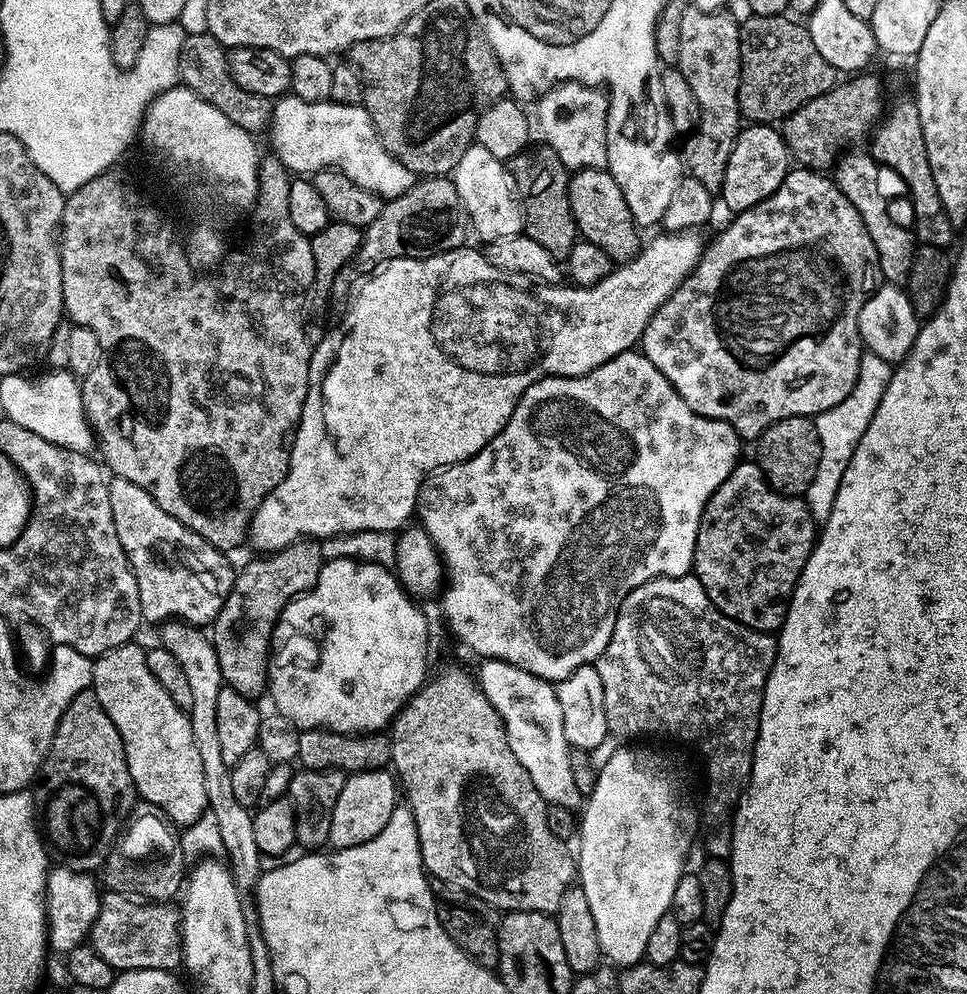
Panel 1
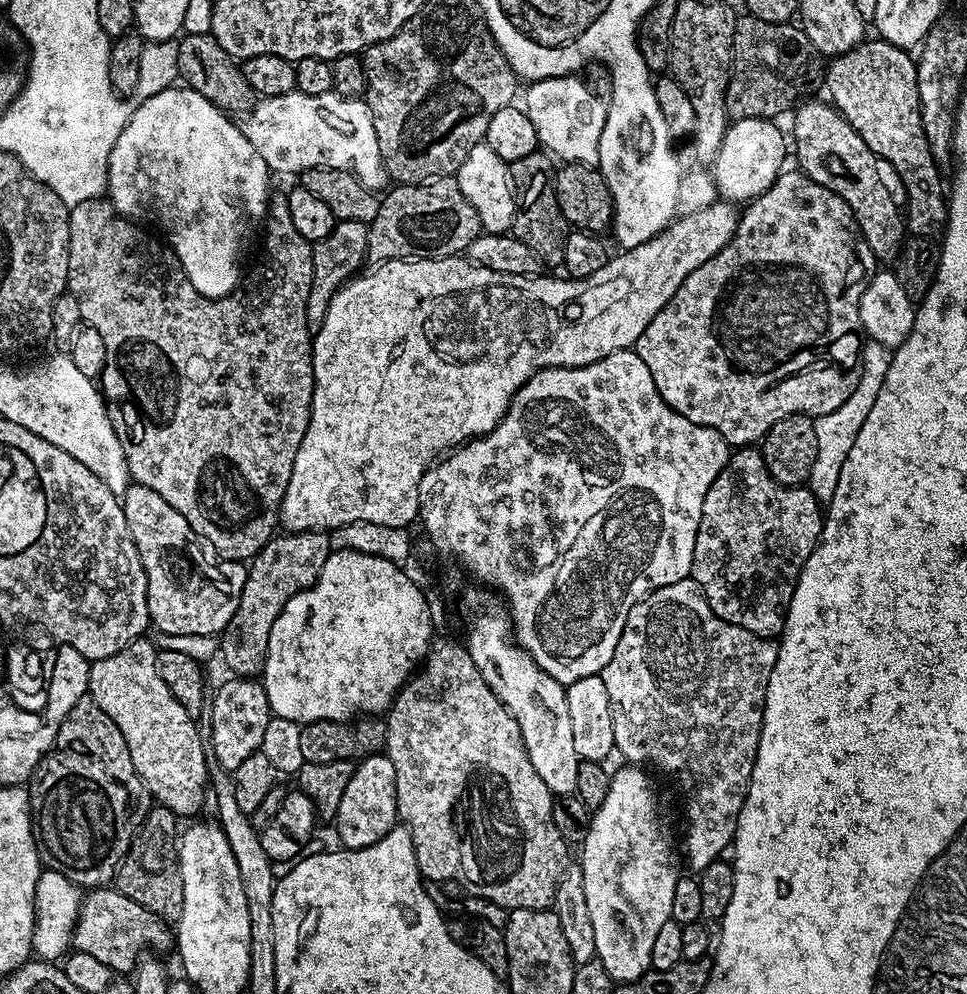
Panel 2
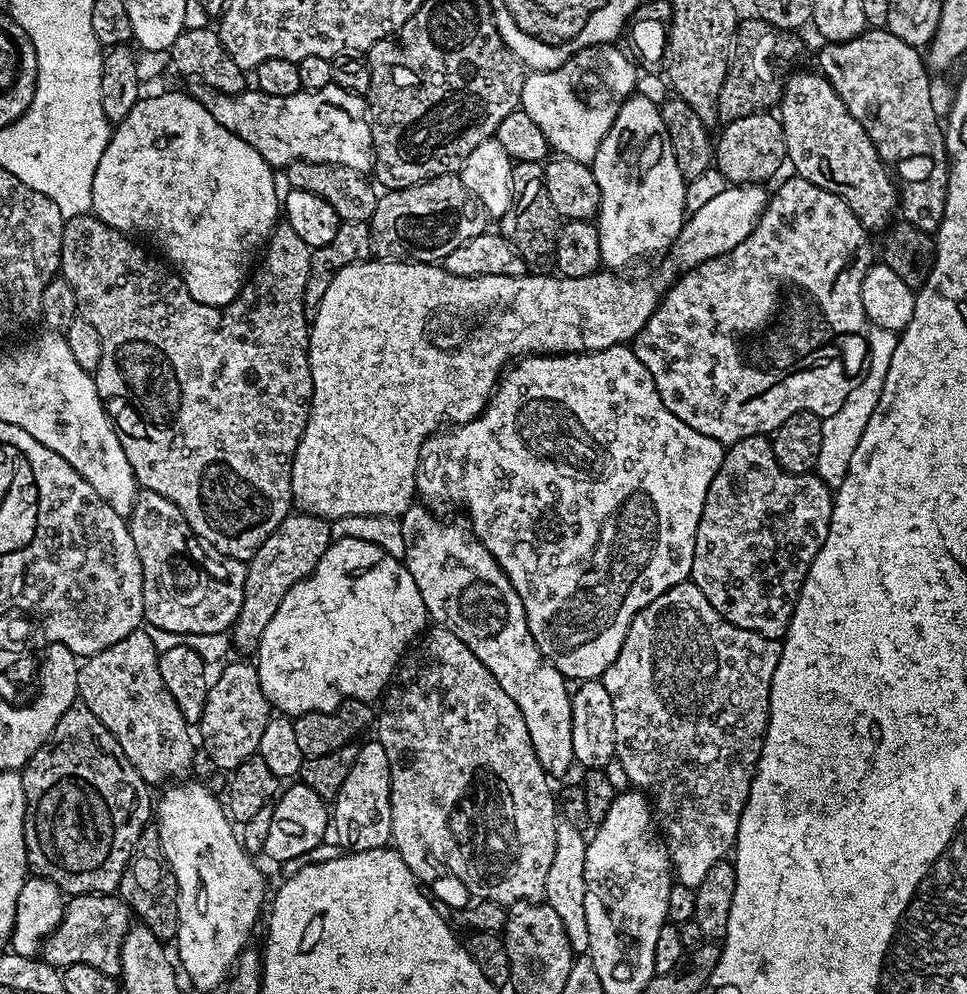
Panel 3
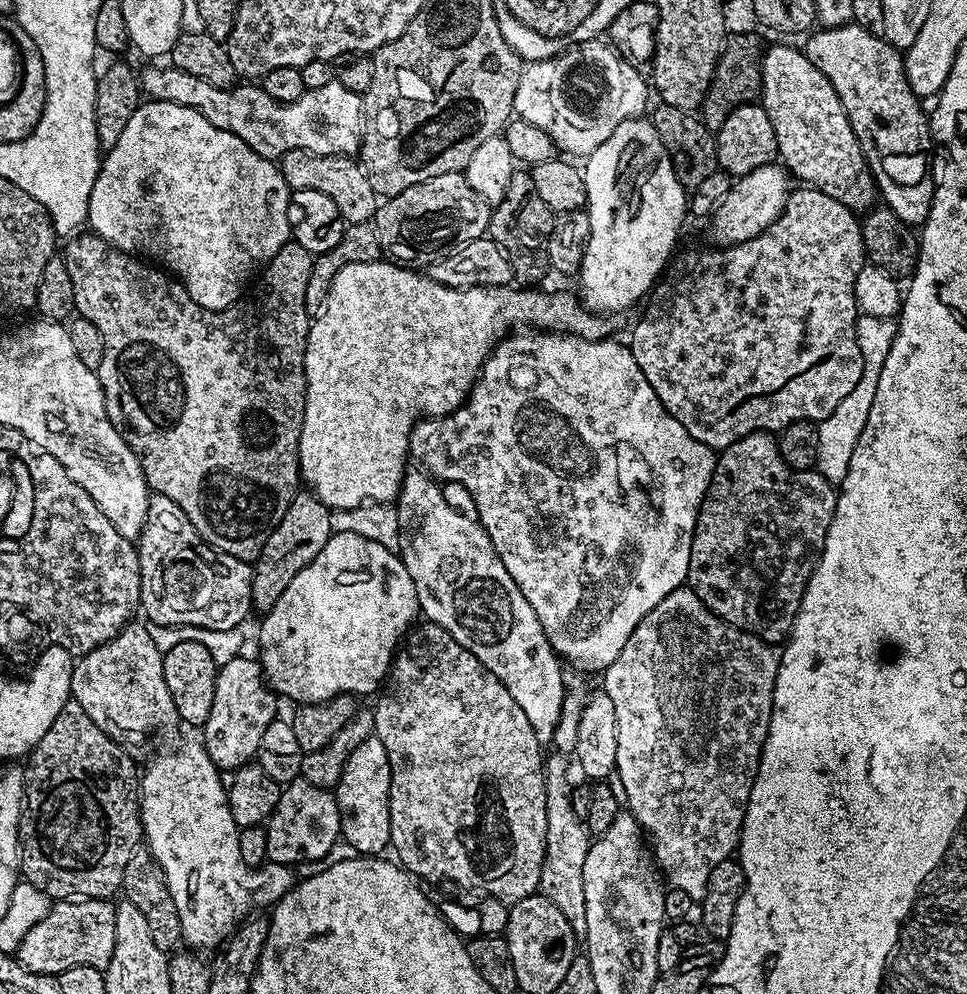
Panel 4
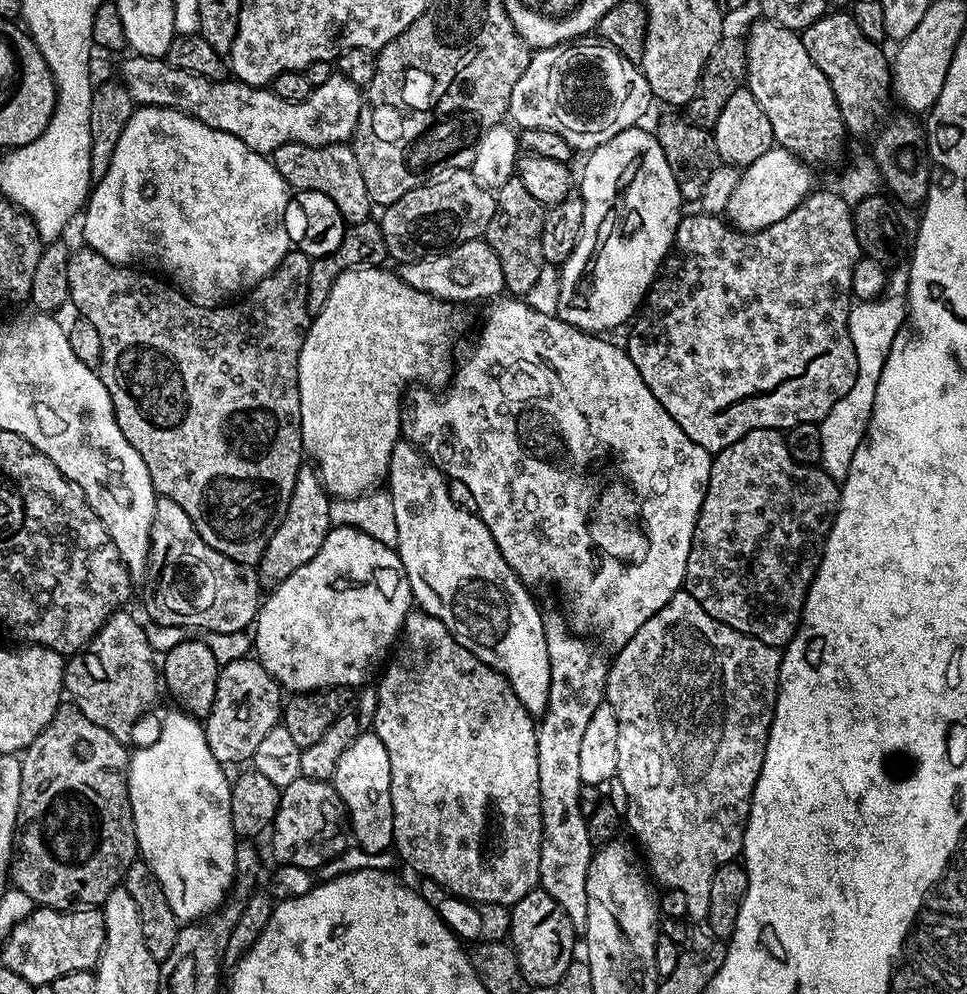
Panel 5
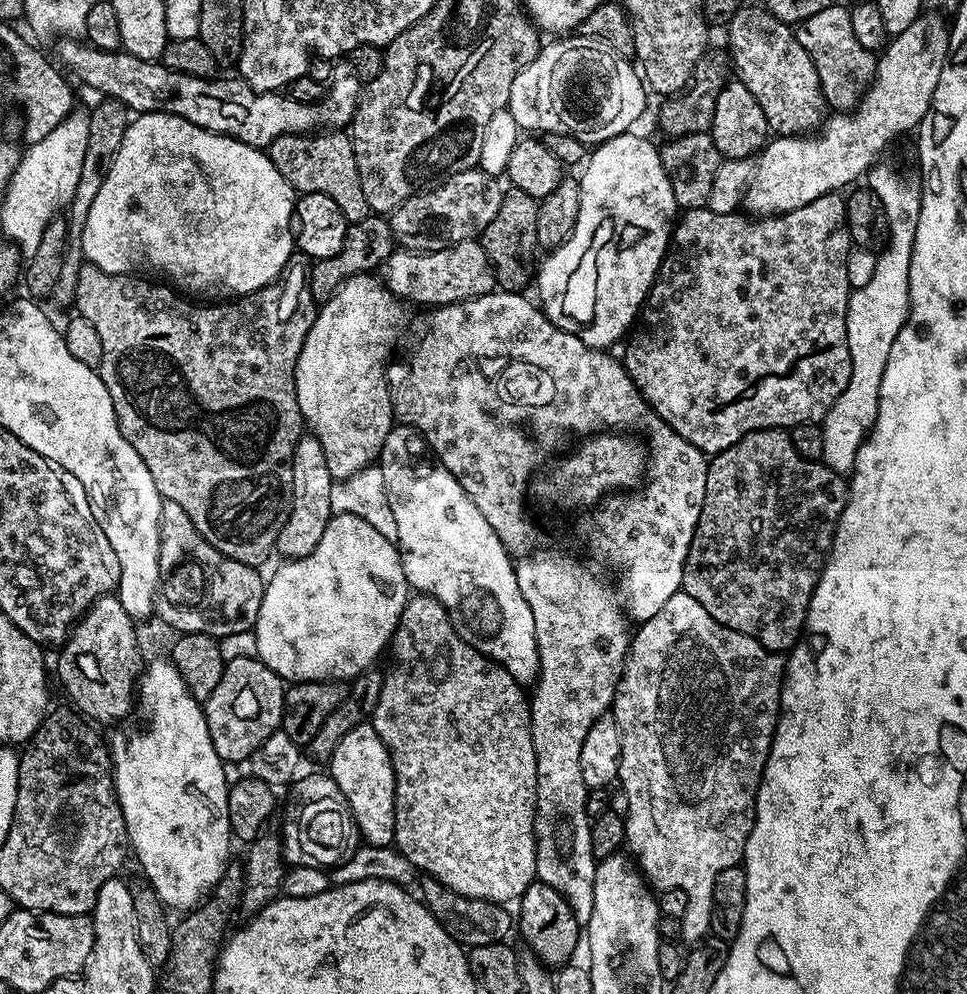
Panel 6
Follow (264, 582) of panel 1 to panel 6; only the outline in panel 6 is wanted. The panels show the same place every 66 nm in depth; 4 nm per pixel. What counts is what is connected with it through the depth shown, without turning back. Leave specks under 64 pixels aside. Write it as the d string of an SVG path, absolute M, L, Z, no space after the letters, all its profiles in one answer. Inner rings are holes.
M311 434L301 436L292 459L292 509L286 526L282 526L282 534L278 534L276 539L277 553L281 552L284 558L295 558L310 554L314 546L318 546L333 517L330 510L333 483L330 466L326 466L326 450L322 450L322 442L318 442L318 438Z

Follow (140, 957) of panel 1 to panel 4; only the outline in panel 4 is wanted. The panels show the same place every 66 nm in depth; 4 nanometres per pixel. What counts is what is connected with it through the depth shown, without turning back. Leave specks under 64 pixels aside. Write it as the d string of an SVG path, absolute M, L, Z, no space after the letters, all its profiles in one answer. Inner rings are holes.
M76 898L71 902L53 903L46 918L24 935L14 953L15 959L27 972L53 978L59 976L62 970L70 970L70 966L94 966L103 970L114 954L115 921L116 904L108 898Z

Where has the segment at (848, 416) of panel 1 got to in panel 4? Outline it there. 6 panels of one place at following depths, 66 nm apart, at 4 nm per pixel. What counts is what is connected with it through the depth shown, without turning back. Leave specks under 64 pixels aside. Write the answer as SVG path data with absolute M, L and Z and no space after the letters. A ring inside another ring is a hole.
M861 315L856 322L856 341L858 350L862 350L863 372L862 378L855 385L830 415L819 421L818 428L818 454L815 471L821 472L830 483L839 486L846 478L846 470L850 470L850 458L858 446L858 438L866 430L866 422L870 418L870 406L874 406L874 394L880 385L882 362L888 360L890 346L896 338L897 321L895 319L874 318Z

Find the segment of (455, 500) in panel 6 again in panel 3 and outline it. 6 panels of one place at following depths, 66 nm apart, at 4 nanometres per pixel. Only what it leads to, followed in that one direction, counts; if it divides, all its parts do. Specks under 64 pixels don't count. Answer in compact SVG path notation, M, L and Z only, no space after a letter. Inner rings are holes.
M413 502L399 517L400 529L406 542L404 560L410 574L422 594L422 602L428 607L429 617L439 627L450 630L466 642L466 646L494 674L498 686L514 698L518 710L522 710L522 718L526 718L526 730L530 730L530 742L534 746L534 754L549 777L564 776L574 768L572 759L572 697L569 681L553 664L547 663L544 655L538 650L534 638L530 634L530 626L526 622L526 610L522 606L522 598L514 590L514 586L506 578L506 574L498 566L498 562L472 535L467 527L455 528L448 524L443 528L436 524L436 516L423 503Z

